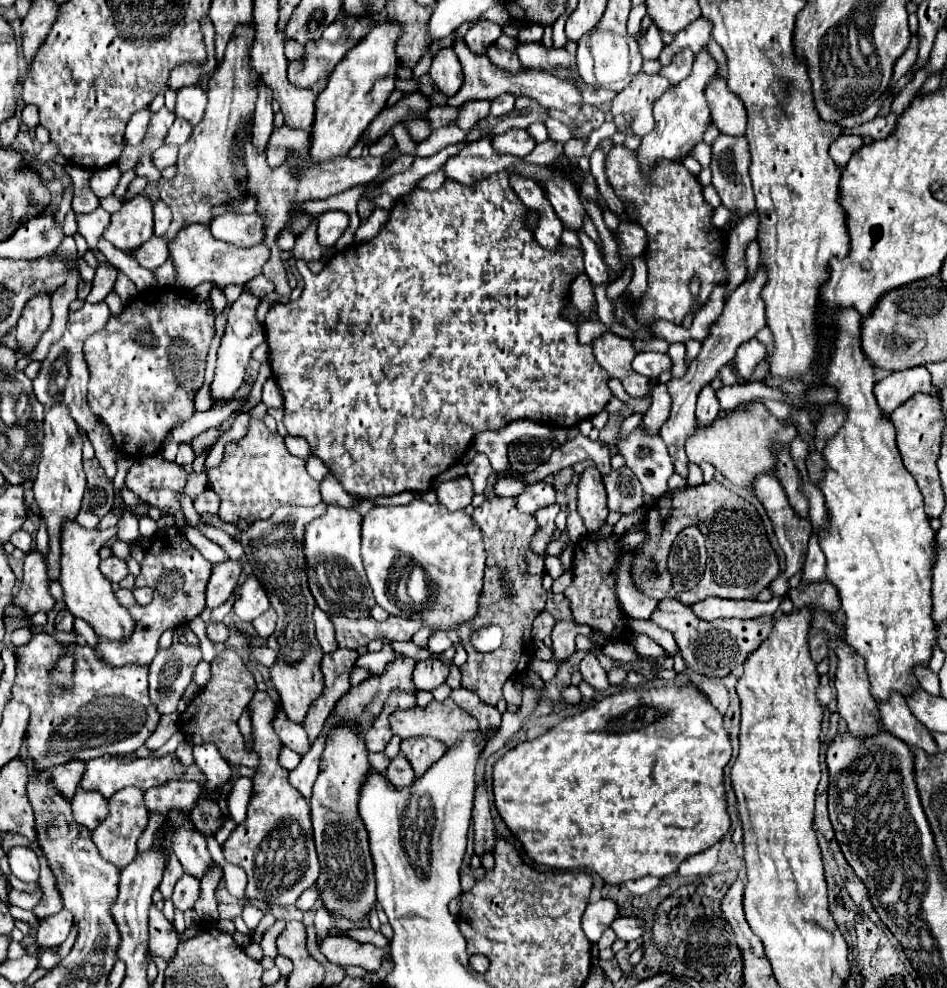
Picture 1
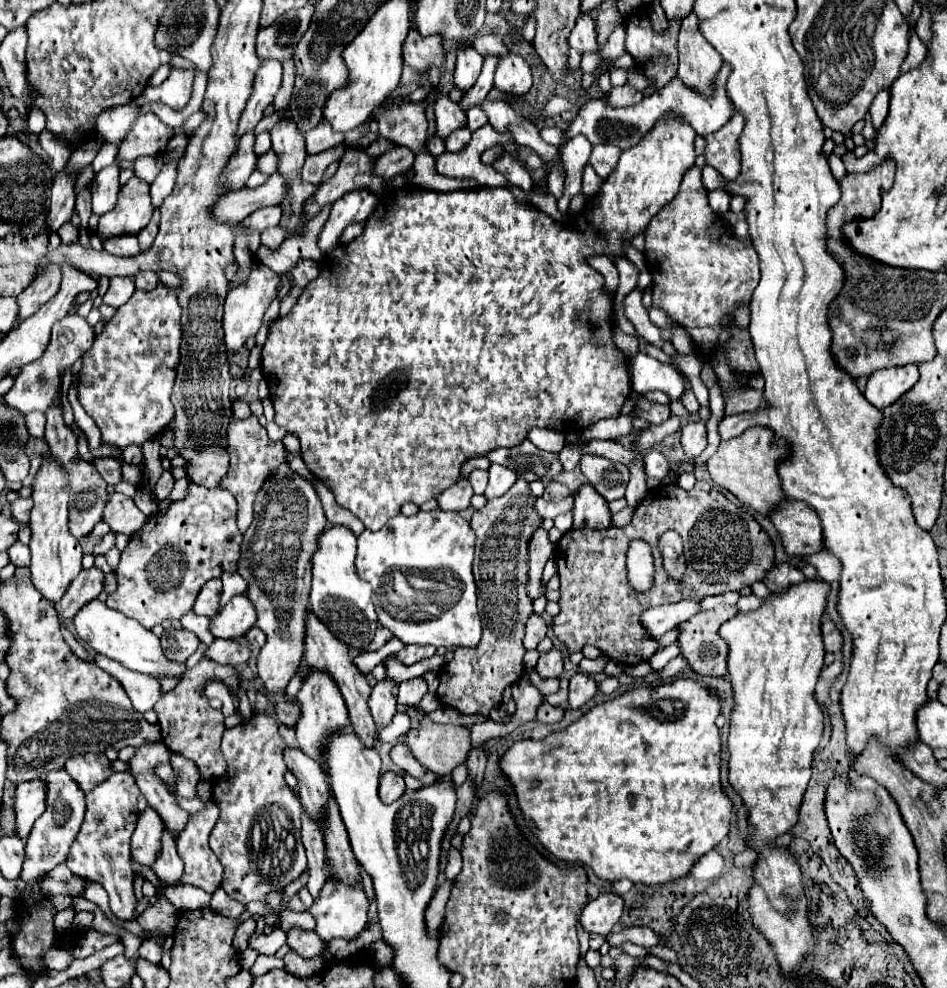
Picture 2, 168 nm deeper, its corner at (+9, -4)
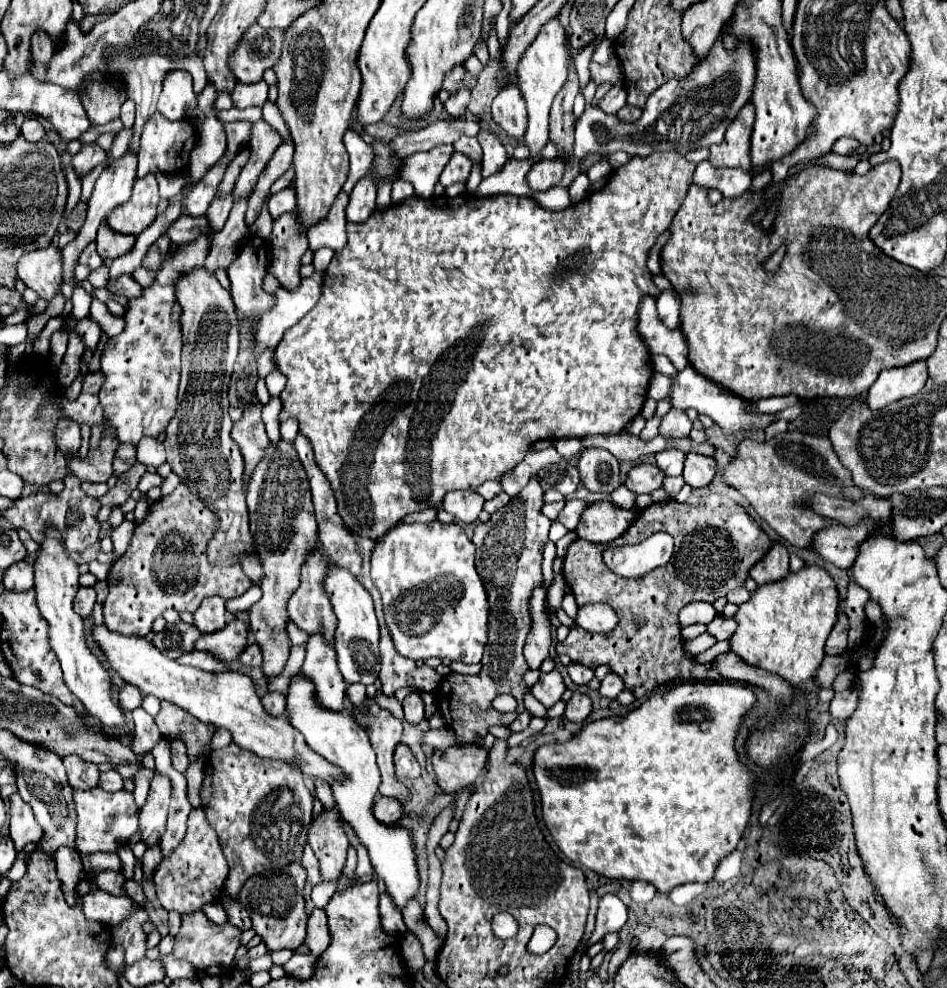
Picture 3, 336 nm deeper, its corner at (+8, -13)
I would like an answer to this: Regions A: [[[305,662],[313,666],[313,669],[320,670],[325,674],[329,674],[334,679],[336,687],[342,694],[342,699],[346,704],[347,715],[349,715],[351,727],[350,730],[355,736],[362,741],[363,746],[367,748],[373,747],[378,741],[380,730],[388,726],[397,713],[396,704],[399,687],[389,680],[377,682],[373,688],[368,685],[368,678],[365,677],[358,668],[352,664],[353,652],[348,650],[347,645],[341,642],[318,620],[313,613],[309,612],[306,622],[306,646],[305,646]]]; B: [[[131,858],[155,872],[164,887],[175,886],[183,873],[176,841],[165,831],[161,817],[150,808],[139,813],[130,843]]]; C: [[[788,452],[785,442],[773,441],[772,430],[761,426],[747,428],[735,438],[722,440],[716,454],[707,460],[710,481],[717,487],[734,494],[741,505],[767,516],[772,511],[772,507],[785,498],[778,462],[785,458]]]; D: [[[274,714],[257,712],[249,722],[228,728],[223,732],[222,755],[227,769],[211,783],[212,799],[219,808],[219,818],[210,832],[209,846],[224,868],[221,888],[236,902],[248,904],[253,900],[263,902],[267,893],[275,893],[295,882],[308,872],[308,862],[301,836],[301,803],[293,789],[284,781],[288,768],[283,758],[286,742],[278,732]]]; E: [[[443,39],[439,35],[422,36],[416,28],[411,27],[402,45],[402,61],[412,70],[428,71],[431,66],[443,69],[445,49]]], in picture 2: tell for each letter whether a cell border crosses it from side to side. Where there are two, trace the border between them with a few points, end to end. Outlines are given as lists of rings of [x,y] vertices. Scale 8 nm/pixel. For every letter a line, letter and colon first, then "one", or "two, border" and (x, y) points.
A: two, border (372, 688), (368, 696), (367, 708), (374, 722), (373, 743)
B: two, border (165, 831), (160, 839), (161, 851), (151, 867)
C: one
D: one
E: one

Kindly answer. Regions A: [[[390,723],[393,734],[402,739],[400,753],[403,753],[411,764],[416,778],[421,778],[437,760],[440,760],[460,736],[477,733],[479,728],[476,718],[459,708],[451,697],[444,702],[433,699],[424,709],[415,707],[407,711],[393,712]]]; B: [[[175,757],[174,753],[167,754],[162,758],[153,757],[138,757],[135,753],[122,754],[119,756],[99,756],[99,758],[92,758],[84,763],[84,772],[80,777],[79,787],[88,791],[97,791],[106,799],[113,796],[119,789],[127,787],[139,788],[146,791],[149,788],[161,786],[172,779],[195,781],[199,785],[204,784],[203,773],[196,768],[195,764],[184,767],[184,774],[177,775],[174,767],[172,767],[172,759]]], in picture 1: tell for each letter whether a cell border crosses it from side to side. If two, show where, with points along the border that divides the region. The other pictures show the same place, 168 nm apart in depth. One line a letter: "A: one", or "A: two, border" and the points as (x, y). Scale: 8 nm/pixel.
A: two, border (402, 739), (412, 736), (430, 736), (447, 748)
B: one

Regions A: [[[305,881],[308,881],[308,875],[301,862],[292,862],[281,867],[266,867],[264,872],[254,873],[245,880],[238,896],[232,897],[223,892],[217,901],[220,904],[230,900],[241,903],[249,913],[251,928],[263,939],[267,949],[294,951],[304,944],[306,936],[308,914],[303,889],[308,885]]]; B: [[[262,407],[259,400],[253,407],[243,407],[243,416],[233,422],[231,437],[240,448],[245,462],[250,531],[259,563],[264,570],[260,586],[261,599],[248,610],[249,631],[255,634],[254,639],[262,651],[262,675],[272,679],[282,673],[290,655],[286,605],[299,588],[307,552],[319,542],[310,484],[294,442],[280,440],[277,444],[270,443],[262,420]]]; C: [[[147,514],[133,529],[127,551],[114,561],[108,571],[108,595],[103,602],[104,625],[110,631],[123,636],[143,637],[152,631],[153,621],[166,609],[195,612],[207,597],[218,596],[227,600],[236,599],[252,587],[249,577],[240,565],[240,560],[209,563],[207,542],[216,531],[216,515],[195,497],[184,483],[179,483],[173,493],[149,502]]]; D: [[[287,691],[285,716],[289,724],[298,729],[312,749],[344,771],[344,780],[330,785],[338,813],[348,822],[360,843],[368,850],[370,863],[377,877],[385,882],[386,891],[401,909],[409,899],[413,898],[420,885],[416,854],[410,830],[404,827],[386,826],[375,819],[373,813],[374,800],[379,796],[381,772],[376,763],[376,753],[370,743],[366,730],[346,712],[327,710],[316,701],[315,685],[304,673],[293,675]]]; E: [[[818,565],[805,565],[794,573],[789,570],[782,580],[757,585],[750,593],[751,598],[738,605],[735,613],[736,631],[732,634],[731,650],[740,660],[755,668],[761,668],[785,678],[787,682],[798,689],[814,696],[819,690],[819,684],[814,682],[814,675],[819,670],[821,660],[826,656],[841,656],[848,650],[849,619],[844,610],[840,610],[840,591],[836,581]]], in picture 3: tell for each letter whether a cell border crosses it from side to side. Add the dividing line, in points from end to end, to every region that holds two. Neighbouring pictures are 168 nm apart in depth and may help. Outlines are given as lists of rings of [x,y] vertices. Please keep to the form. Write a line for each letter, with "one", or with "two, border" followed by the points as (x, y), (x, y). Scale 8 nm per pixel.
A: one
B: two, border (270, 443), (259, 461), (247, 479)
C: one
D: one
E: two, border (839, 609), (836, 620), (824, 643), (823, 651), (826, 655)

